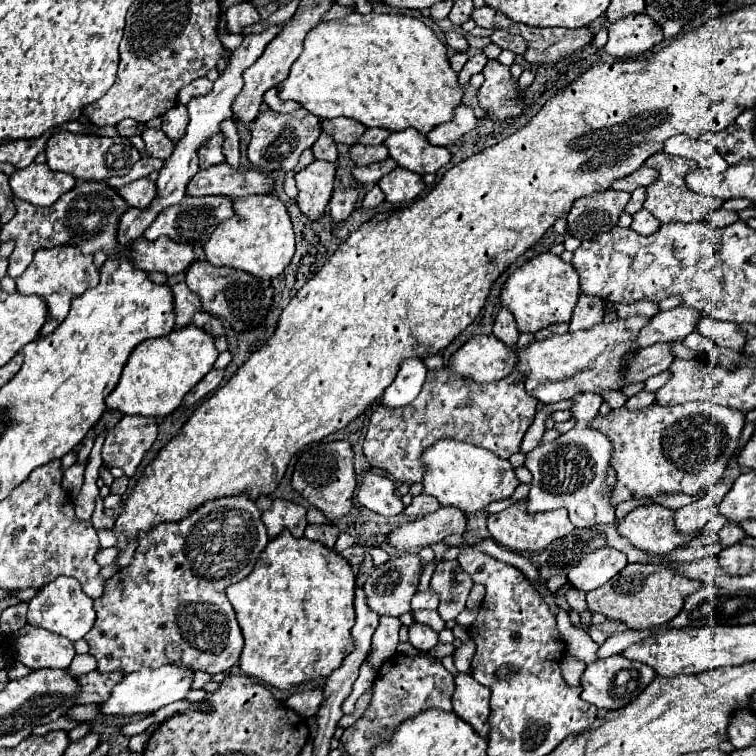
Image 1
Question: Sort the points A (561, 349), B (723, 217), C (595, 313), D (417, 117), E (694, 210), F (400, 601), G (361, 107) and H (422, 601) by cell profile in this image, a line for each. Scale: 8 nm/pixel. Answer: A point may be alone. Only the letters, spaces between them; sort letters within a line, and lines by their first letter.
A
B
C
D G
E
F
H

